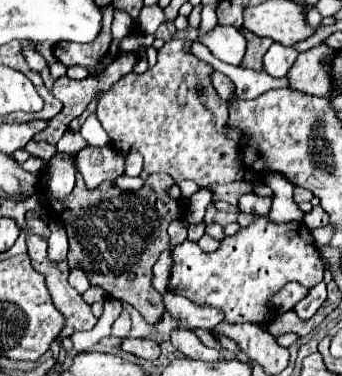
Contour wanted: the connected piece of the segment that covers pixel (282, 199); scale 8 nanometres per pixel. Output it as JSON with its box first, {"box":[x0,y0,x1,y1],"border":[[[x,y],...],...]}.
{"box":[262,173,304,223],"border":[[[264,173],[262,181],[268,183],[274,191],[274,203],[268,213],[268,219],[272,223],[288,223],[288,221],[304,221],[304,213],[292,199],[294,185],[284,179],[280,173]]]}

